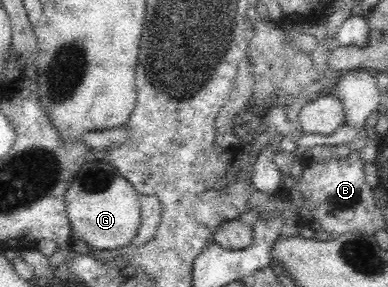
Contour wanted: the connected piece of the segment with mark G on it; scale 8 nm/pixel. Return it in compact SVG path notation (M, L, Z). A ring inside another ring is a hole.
M89 155L72 177L66 196L66 213L71 230L92 250L120 250L128 246L141 225L141 194L106 160Z

